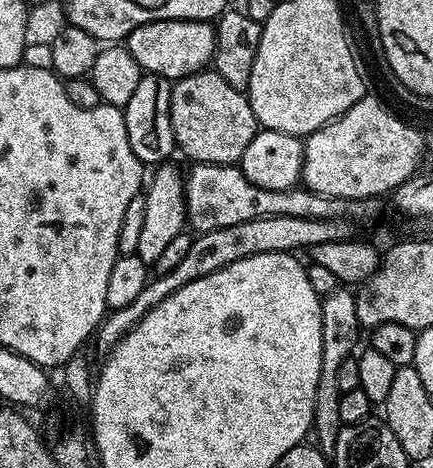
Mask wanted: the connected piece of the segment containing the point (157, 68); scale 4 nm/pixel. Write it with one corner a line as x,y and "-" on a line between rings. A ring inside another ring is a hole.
155,20
135,28
126,38
126,47
145,73
165,76
167,80
175,82
195,72
205,71
212,64
212,56
216,52
216,30
207,20

